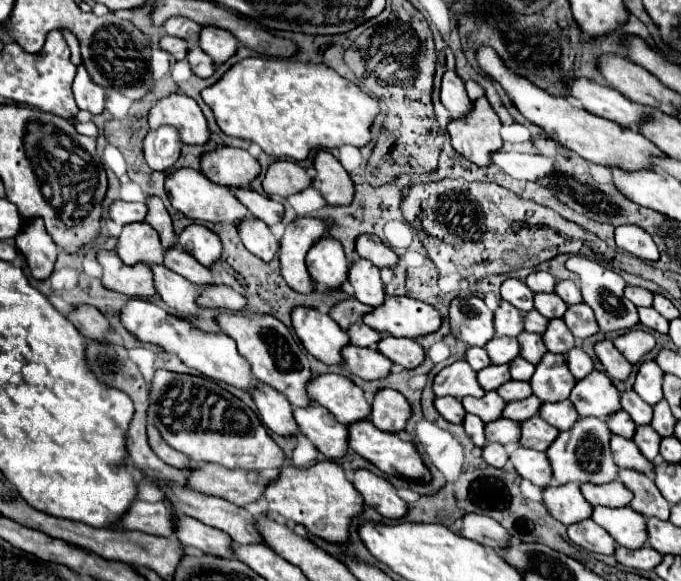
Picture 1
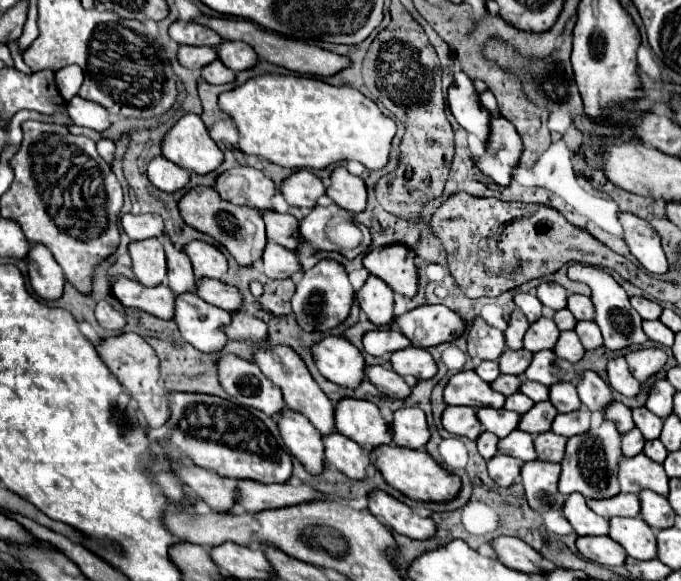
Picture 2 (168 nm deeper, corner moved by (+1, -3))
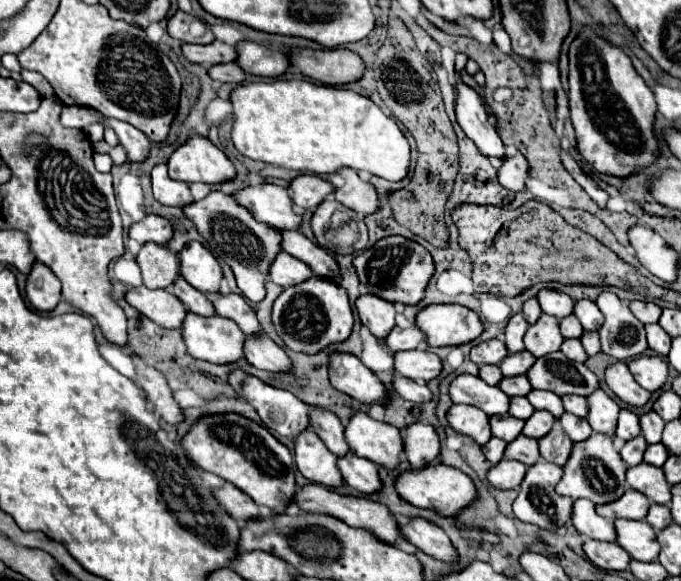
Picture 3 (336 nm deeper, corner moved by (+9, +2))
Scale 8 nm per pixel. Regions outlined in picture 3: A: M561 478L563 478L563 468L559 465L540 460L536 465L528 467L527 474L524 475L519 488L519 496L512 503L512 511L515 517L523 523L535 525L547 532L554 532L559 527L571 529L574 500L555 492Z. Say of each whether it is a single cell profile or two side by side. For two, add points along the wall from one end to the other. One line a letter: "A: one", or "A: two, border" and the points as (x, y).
A: one

